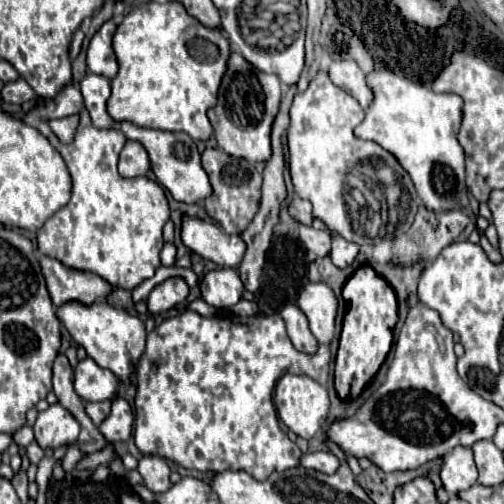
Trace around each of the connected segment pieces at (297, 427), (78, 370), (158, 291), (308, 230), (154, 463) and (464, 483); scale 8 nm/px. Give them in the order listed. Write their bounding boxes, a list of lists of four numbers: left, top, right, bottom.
[[274,374,328,440],[74,358,118,402],[148,278,188,314],[298,226,330,258],[138,456,170,494],[440,448,478,496]]

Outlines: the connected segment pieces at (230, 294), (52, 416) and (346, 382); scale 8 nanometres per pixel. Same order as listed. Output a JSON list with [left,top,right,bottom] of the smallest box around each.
[[200,268,244,308],[34,402,80,448],[334,266,398,400]]

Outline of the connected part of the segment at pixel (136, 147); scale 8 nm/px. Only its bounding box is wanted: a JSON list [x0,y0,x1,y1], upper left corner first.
[118,142,150,178]

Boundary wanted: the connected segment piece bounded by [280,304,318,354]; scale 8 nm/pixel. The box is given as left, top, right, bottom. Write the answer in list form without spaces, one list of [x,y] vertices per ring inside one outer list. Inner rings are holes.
[[[284,304],[280,310],[280,316],[286,322],[288,336],[294,344],[294,348],[300,352],[306,352],[306,354],[316,352],[318,340],[312,336],[310,328],[308,328],[308,318],[304,316],[304,312],[296,304]]]

